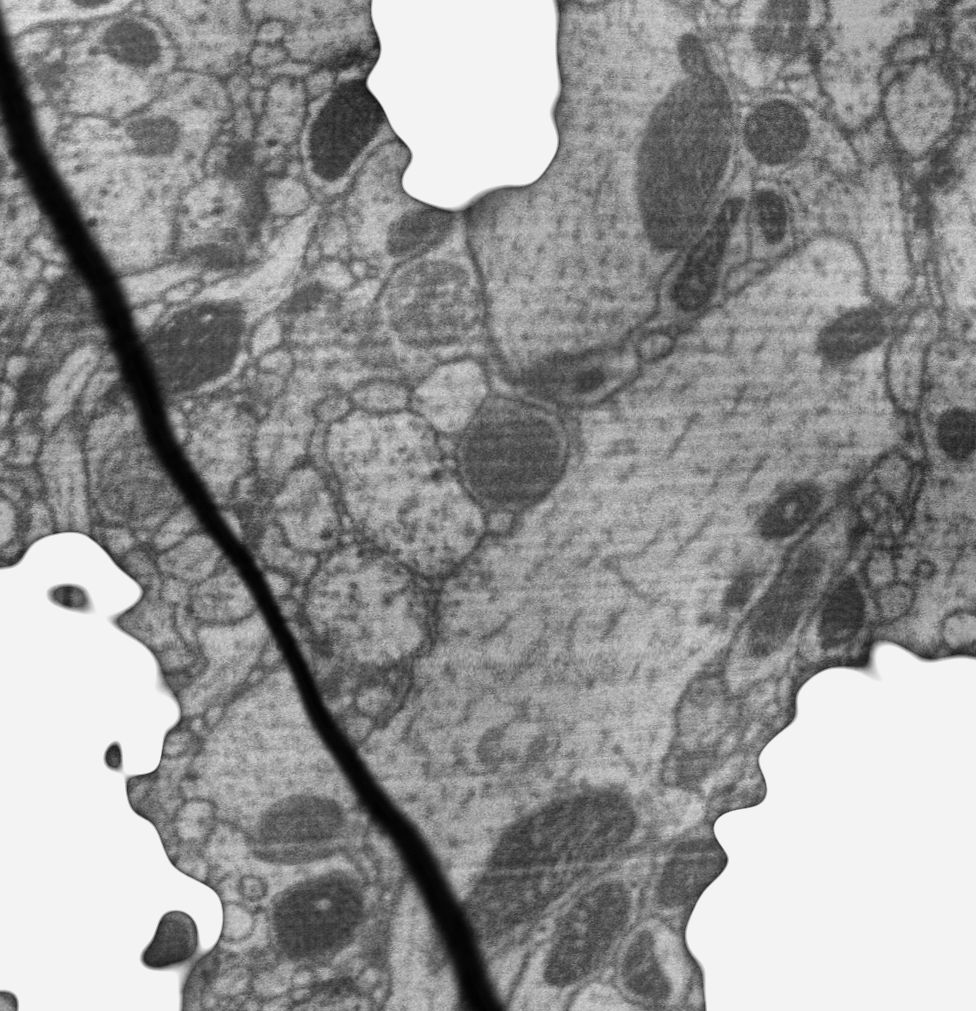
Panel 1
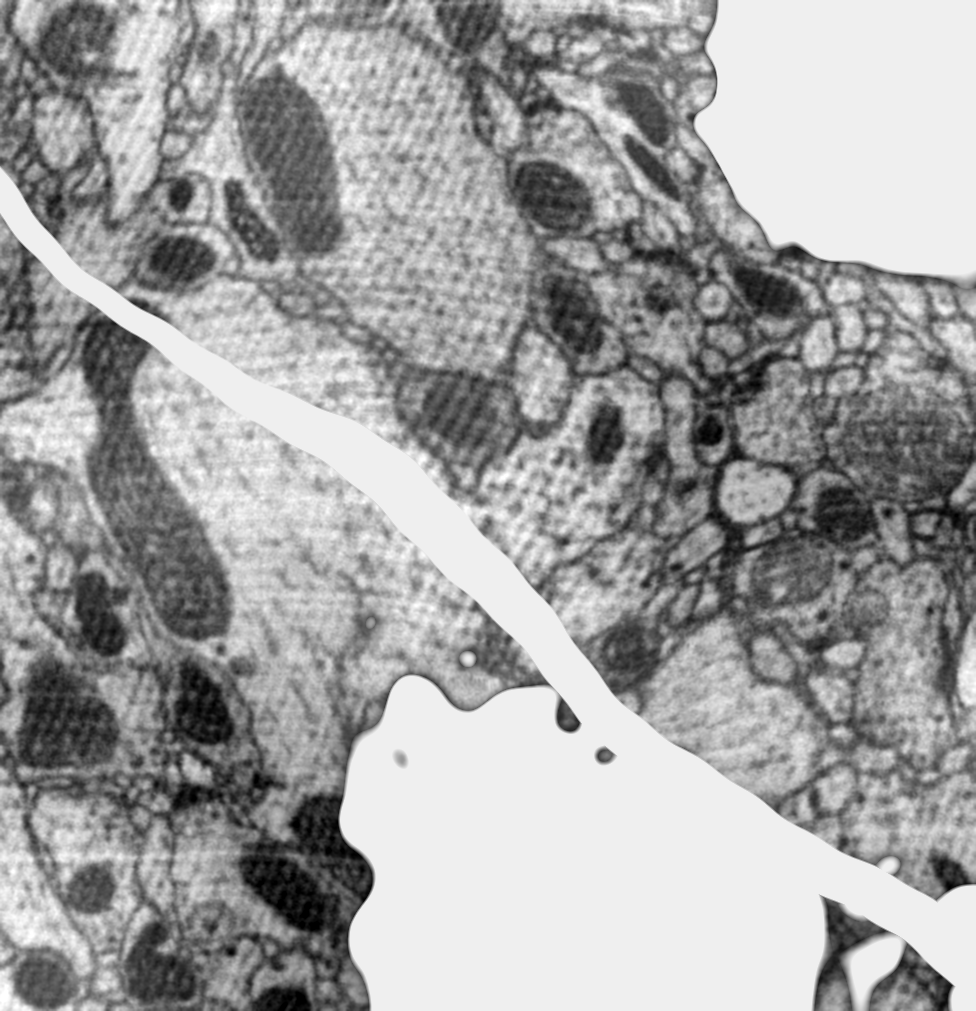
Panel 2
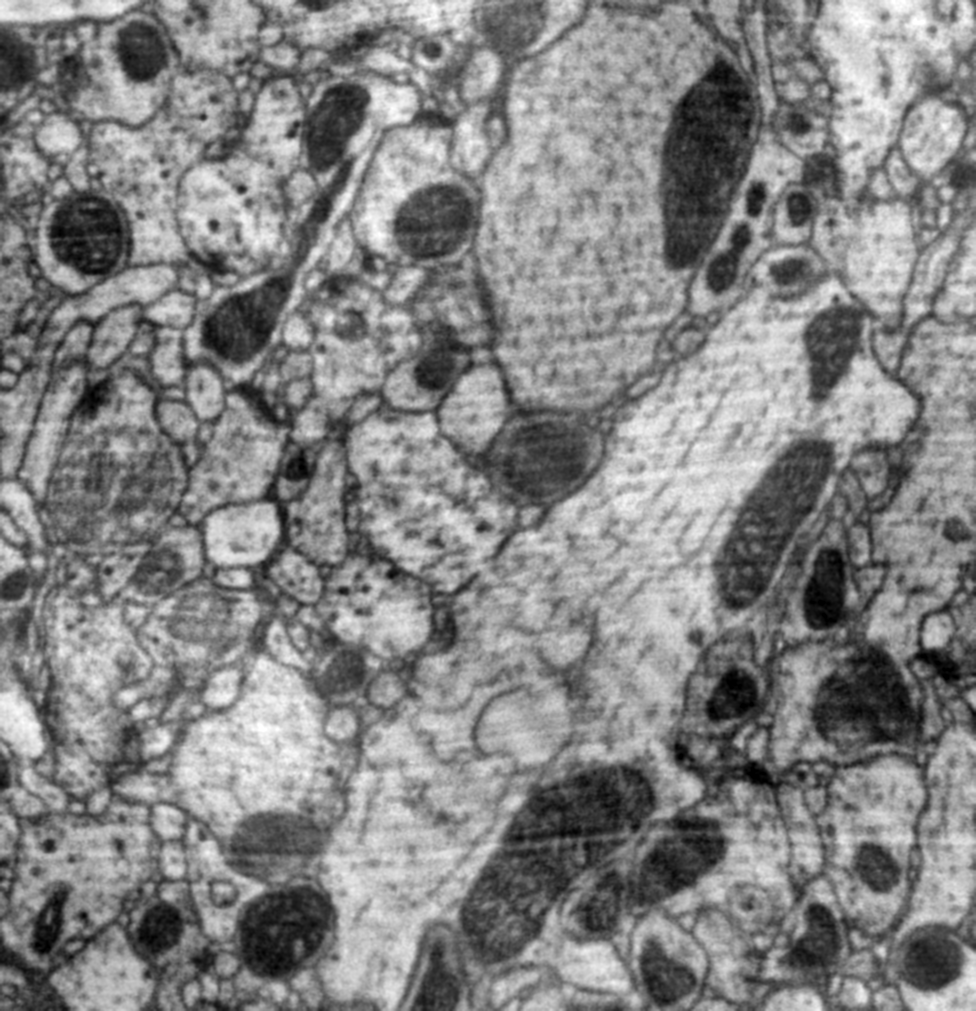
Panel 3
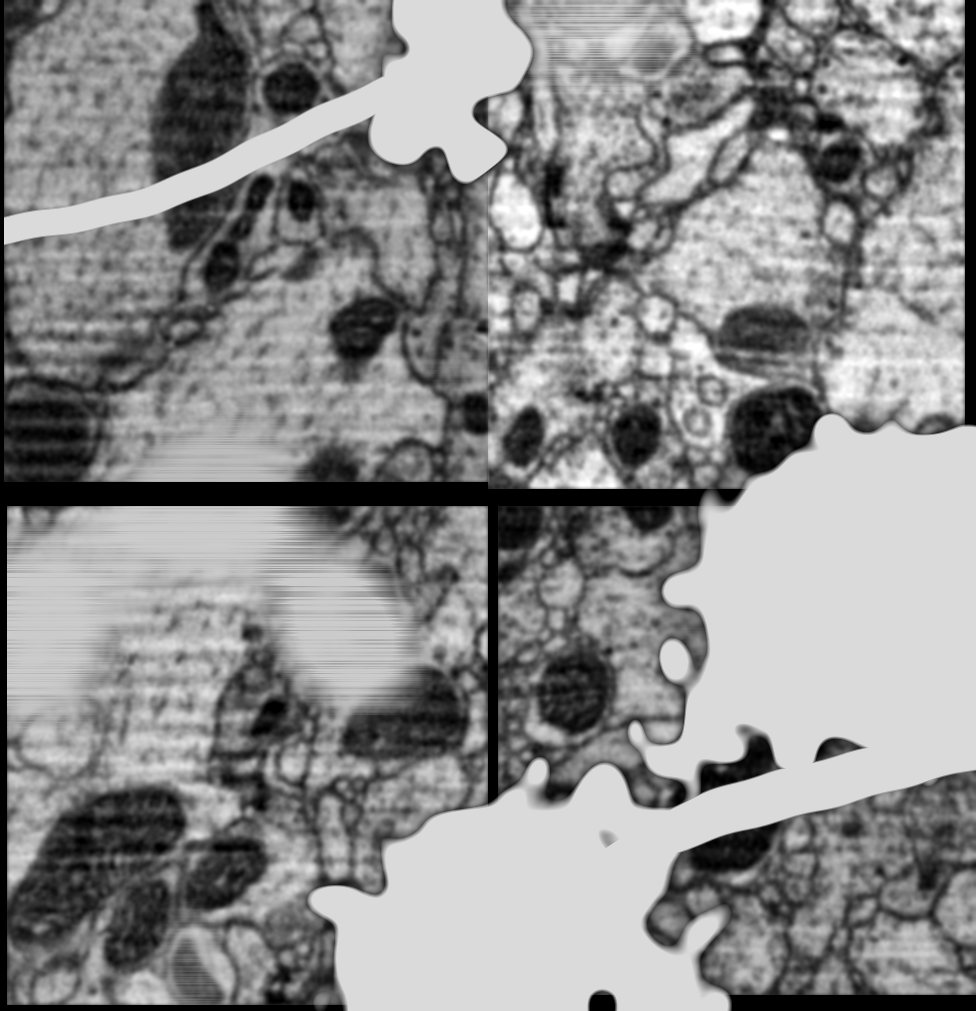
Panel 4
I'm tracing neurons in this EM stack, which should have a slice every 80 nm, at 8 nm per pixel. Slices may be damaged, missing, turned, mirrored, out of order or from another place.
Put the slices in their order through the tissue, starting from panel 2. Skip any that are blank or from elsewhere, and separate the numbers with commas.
2, 3, 4, 1

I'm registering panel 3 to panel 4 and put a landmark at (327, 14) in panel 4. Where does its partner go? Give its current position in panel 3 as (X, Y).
(832, 56)

